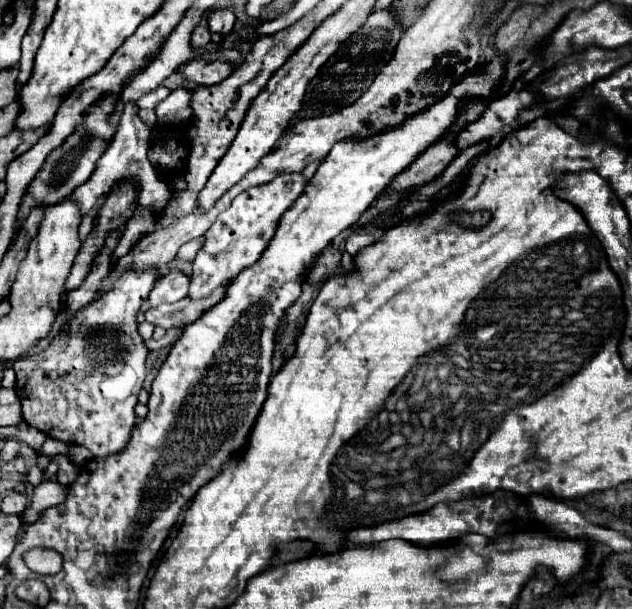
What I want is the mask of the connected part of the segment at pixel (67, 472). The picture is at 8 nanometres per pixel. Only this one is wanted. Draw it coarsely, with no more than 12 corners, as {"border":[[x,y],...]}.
{"border":[[56,456],[60,464],[58,482],[68,486],[78,478],[76,466],[66,456]]}

